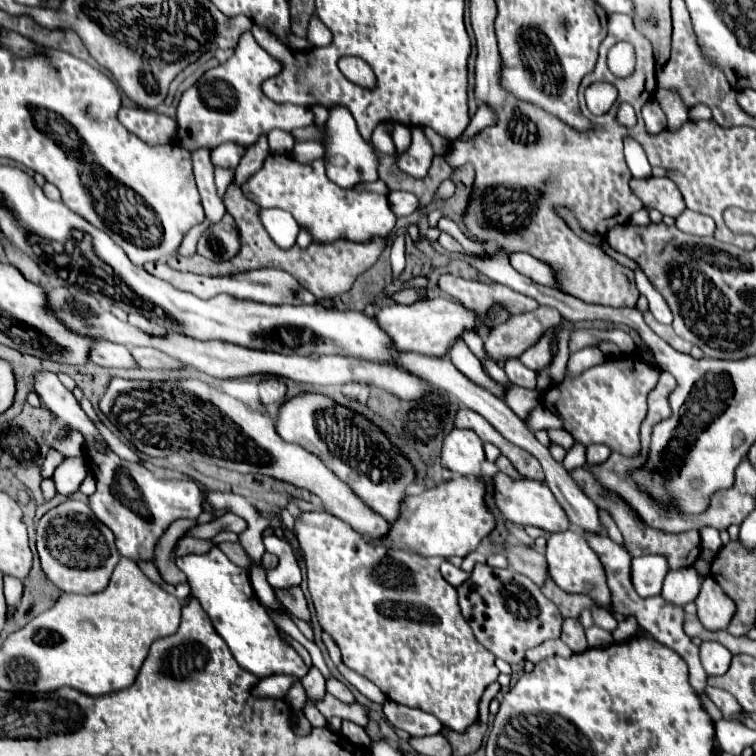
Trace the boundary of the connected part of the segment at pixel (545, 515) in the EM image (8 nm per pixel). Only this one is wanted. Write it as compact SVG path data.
M500 471L492 477L492 481L494 481L496 507L512 523L518 523L522 527L534 525L534 527L544 529L546 533L558 533L558 531L568 529L570 521L568 521L564 509L558 505L556 497L552 495L552 491L548 489L546 483L532 481L532 479L512 479L512 477L508 477L506 473L500 473Z

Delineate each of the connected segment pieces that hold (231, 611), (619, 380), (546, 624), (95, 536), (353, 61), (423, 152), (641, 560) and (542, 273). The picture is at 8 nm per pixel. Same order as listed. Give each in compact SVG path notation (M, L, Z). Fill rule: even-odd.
M212 547L204 555L184 555L176 559L178 569L188 577L188 585L192 589L192 597L196 597L202 605L202 609L208 613L214 629L218 635L226 641L230 647L234 659L238 665L258 679L268 675L296 675L304 677L308 671L308 665L302 661L302 657L278 637L278 627L268 617L264 607L260 605L252 585L248 569L242 569L234 565L218 547Z
M622 355L608 359L574 379L564 379L560 385L544 393L544 407L556 413L564 429L580 443L604 443L612 451L634 455L640 449L640 423L646 417L646 395L658 381L660 371L644 363L642 357Z
M478 563L470 573L470 579L458 587L458 597L462 615L472 627L478 643L482 643L490 653L508 661L510 665L524 661L524 653L528 649L548 639L560 637L564 619L558 607L544 597L532 579L512 569L496 569L486 563Z
M74 499L44 513L36 529L36 549L46 577L66 593L100 593L110 583L112 571L120 561L112 531L96 519L92 509Z
M342 57L338 67L352 83L368 87L368 89L376 87L376 75L364 59L360 59L360 57Z
M420 127L410 129L412 135L412 145L406 153L398 157L398 167L406 171L412 177L424 177L428 173L428 167L432 163L434 152L430 143L426 141L423 130Z
M644 555L632 559L632 583L636 593L640 597L660 595L668 569L668 559L664 559L664 555Z
M514 253L514 255L510 255L510 263L518 273L530 277L532 281L552 287L552 289L560 289L560 283L556 279L554 271L546 263L542 263L540 259L536 259L528 253Z

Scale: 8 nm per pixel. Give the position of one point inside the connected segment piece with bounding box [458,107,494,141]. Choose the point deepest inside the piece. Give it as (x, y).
(483, 118)

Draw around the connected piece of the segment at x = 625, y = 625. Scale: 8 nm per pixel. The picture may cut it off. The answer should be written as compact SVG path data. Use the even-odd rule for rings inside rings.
M624 617L624 621L618 623L618 627L612 635L614 635L616 643L624 643L624 641L636 637L636 631L638 631L638 623L632 617Z

